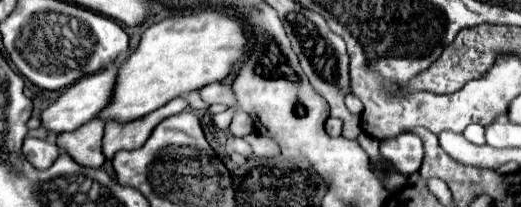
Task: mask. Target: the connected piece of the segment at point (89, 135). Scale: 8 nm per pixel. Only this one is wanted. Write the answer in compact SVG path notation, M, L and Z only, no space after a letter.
M92 119L84 123L80 129L70 133L60 133L56 137L56 145L74 157L80 165L100 167L106 157L102 153L102 137L104 137L104 121Z

